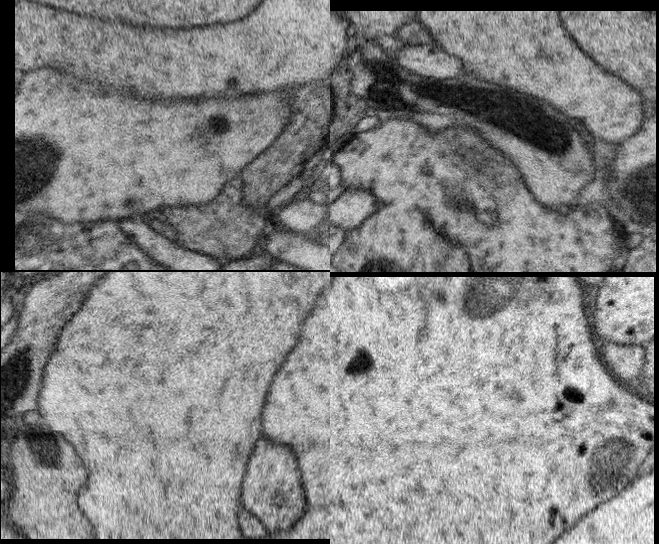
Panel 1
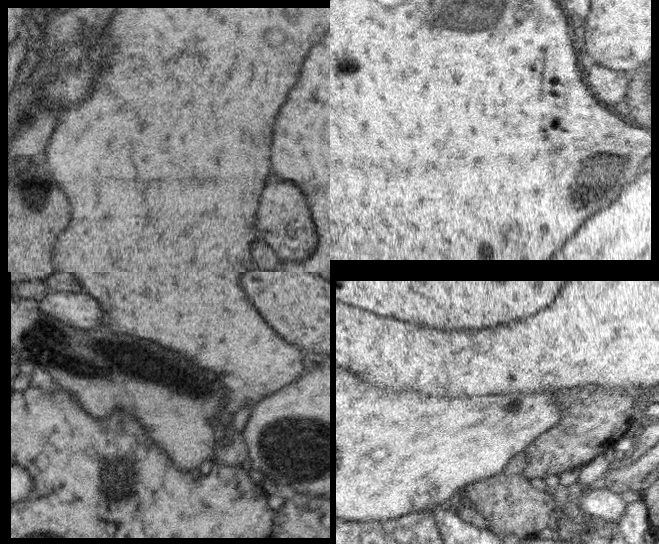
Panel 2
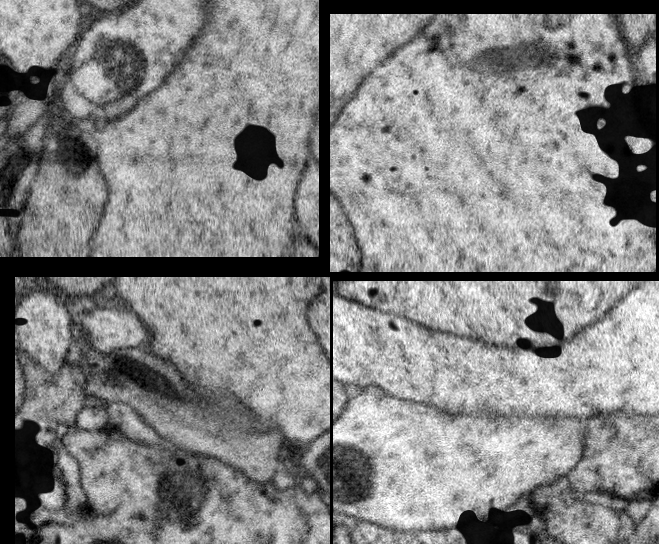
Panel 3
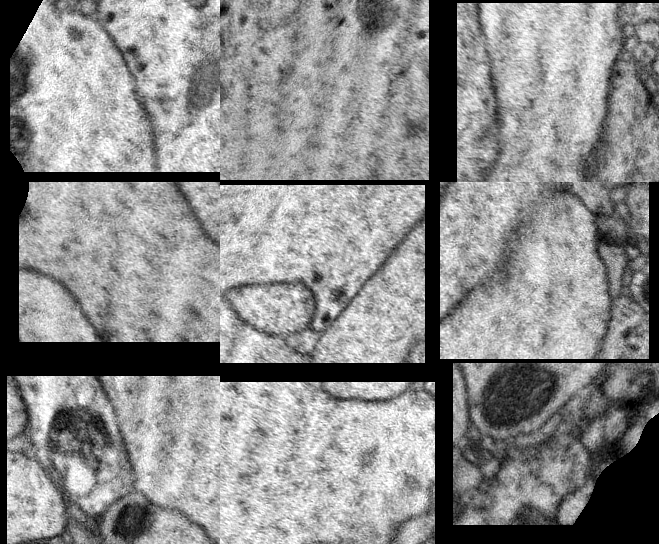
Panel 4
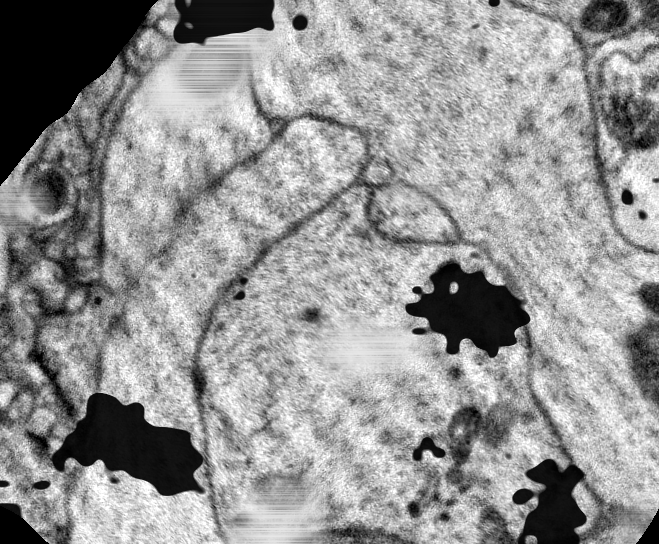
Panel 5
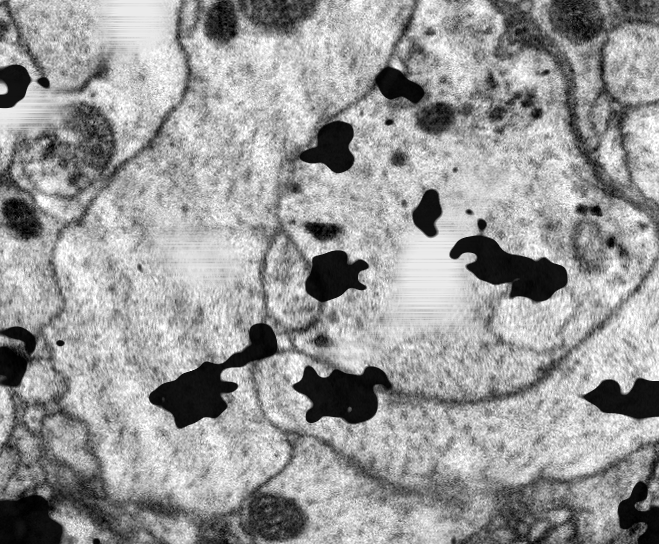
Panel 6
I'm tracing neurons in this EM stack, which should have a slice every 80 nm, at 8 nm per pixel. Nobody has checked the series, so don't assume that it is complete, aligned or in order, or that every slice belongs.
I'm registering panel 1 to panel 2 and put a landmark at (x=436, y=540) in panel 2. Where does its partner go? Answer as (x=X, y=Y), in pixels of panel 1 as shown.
(x=130, y=253)

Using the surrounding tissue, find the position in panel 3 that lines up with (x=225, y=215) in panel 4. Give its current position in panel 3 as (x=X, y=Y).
(x=394, y=151)

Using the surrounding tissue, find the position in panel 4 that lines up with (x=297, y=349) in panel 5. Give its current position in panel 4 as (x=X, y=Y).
(x=378, y=147)

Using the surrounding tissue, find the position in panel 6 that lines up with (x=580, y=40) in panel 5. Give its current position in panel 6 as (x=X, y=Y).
(x=60, y=228)

